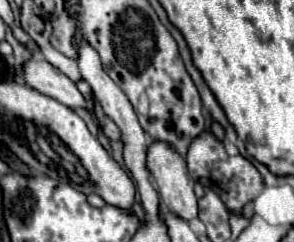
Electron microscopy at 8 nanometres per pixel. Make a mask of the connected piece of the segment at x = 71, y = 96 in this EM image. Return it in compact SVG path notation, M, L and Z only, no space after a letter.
M36 55L36 59L32 59L24 65L24 81L32 89L60 101L62 105L66 105L70 109L86 107L86 99L78 91L76 83L70 81L62 71L58 71L54 65L50 65L40 55Z

